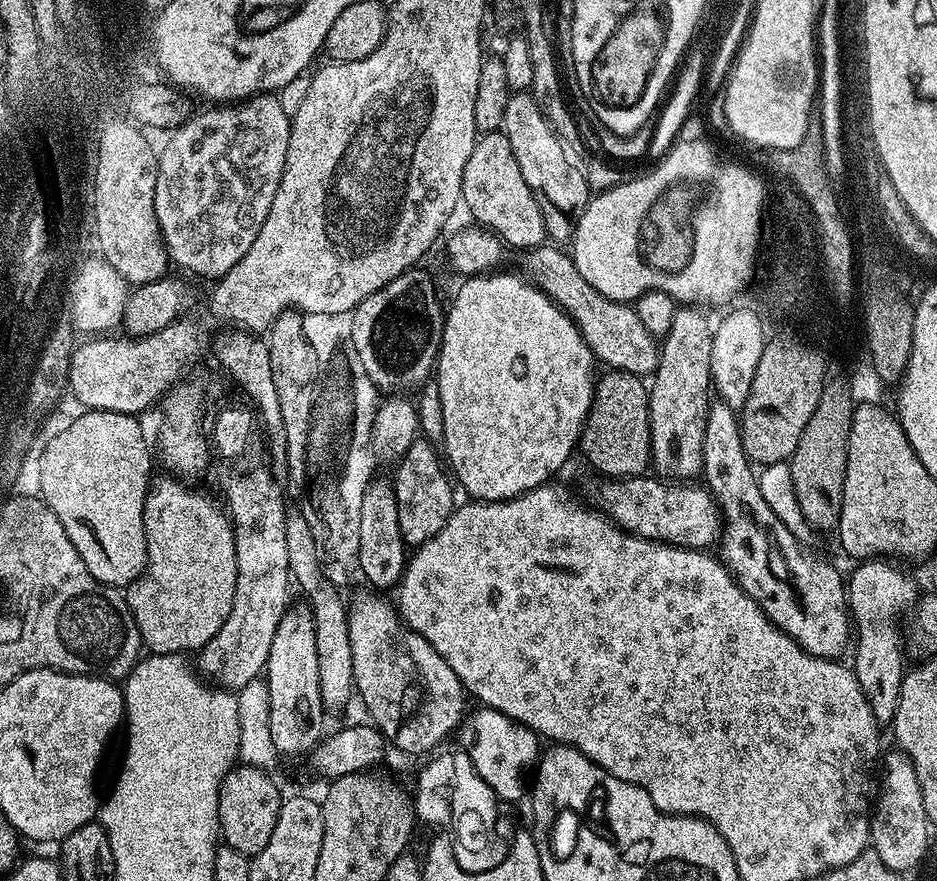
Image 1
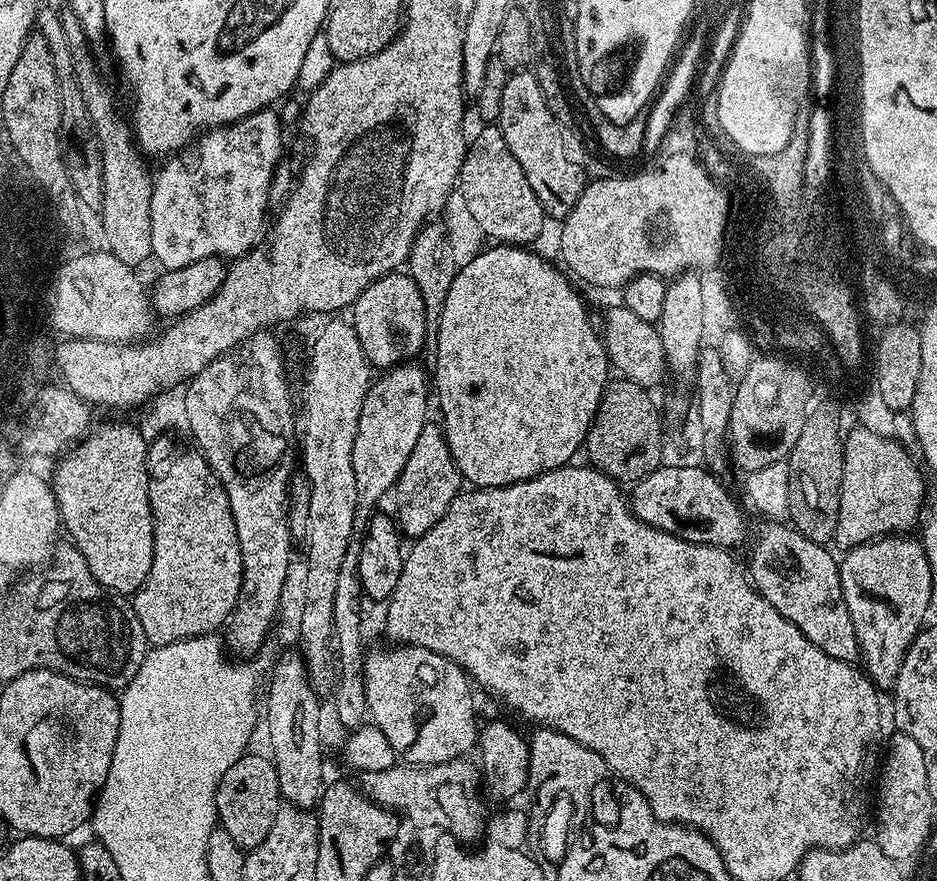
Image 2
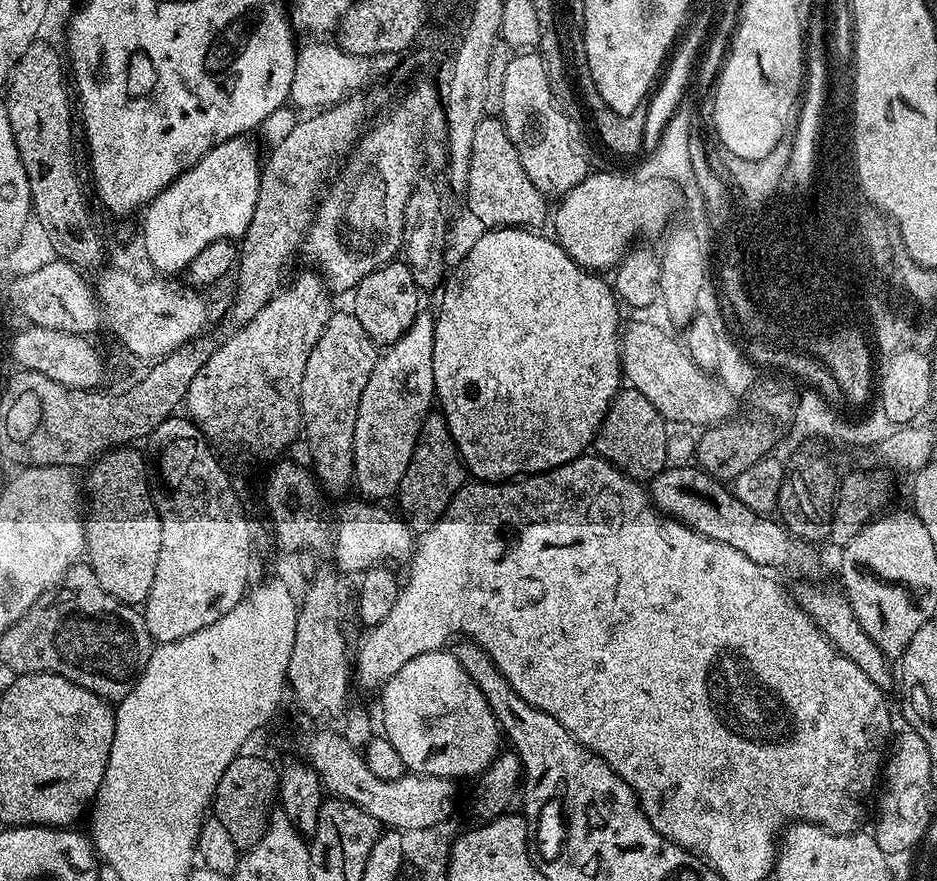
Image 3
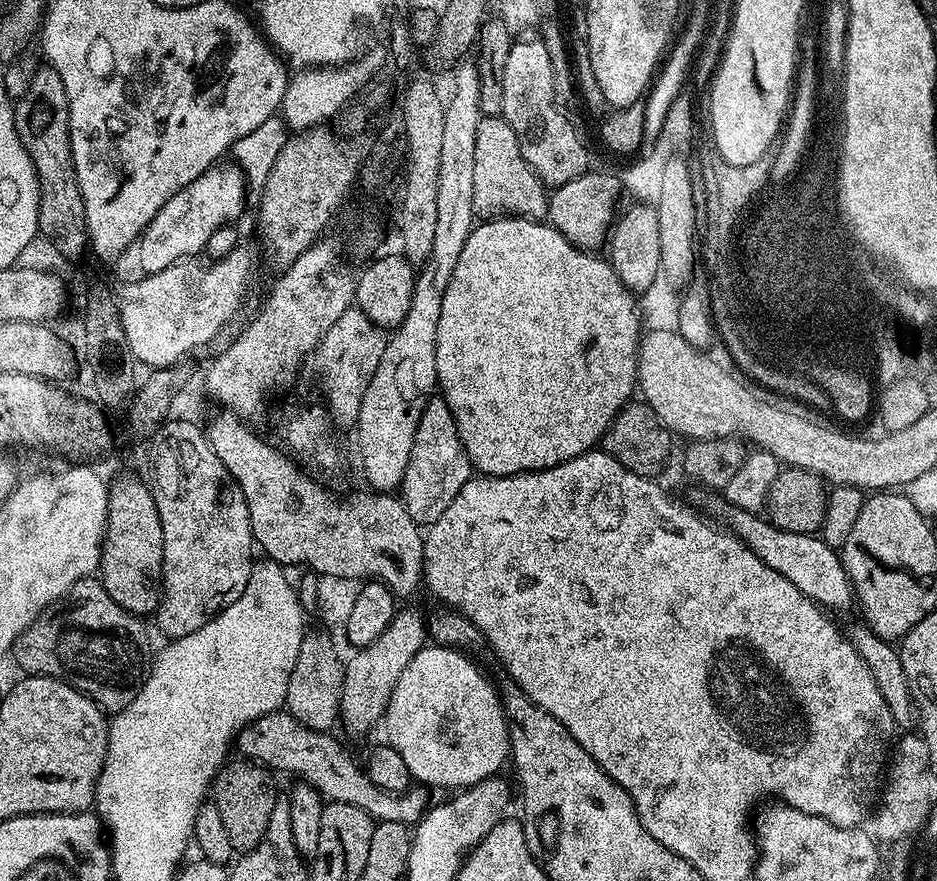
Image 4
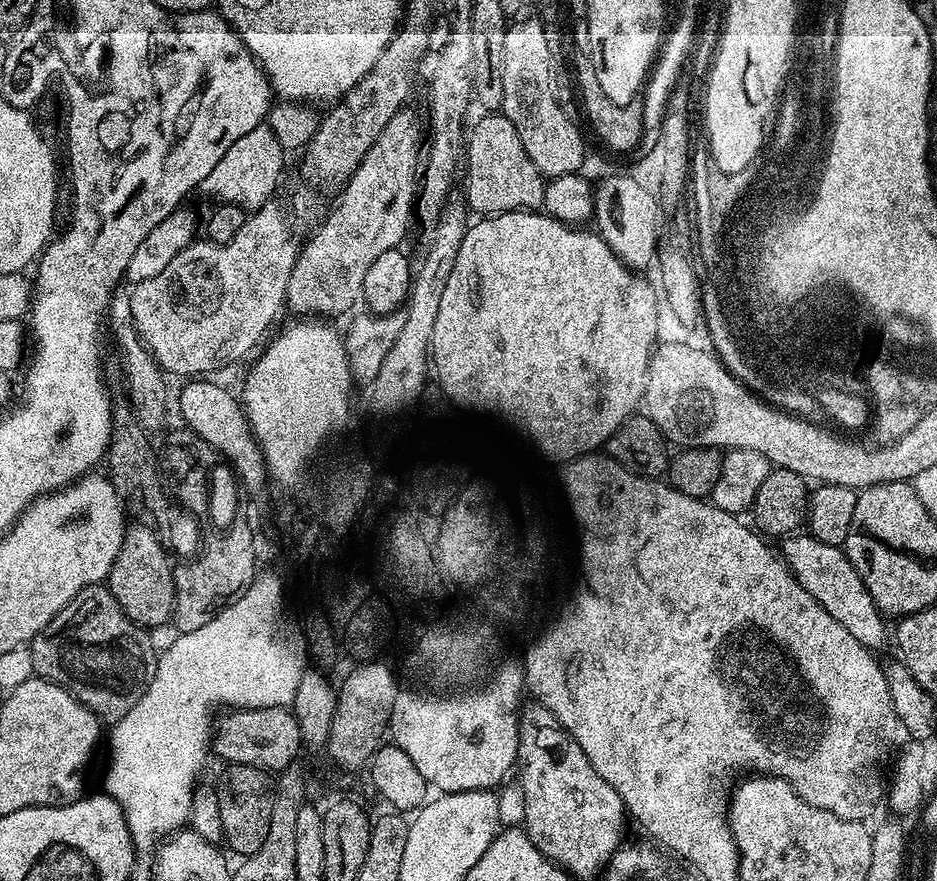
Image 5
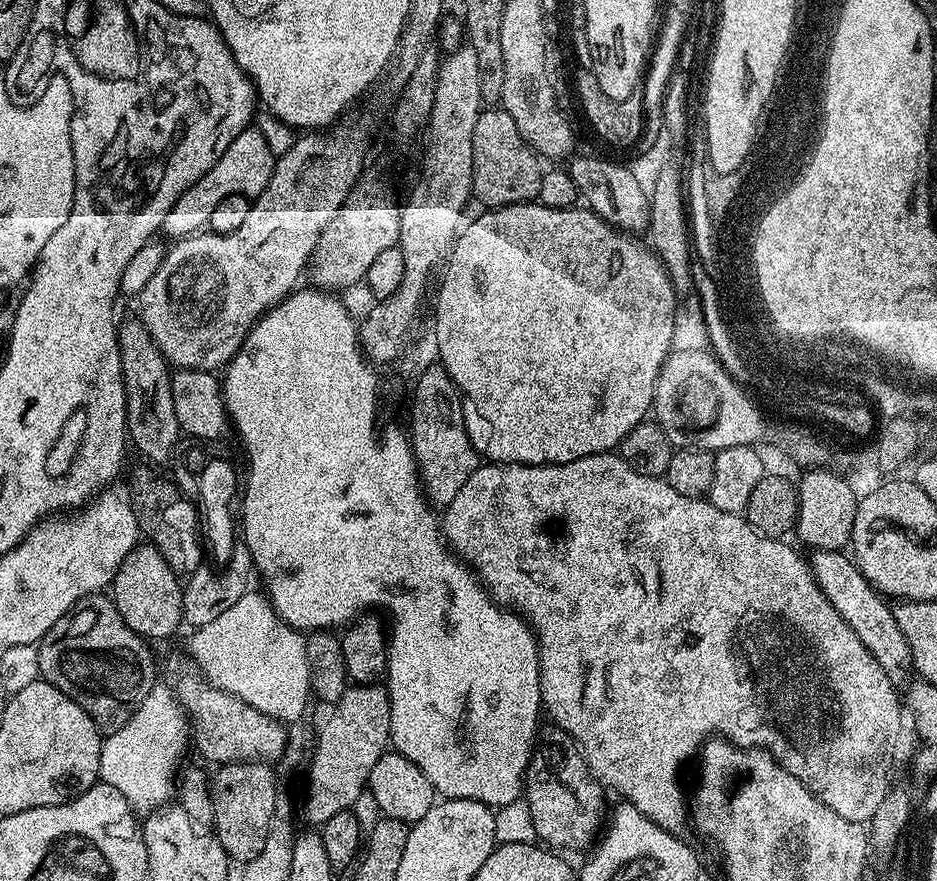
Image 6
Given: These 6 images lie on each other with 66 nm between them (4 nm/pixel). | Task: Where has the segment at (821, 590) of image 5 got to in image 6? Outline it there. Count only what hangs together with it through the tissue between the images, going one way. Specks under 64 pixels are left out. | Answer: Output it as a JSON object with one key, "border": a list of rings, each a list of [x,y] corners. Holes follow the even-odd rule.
{"border":[[[830,550],[813,551],[811,555],[812,572],[816,576],[816,585],[822,590],[822,594],[830,598],[838,614],[842,614],[846,624],[854,630],[854,634],[858,634],[866,650],[874,654],[878,666],[886,670],[886,678],[890,678],[890,682],[897,686],[907,685],[914,672],[910,642],[906,642],[906,634],[902,634],[902,629],[898,627],[889,601],[862,575],[851,555],[843,551]]]}

